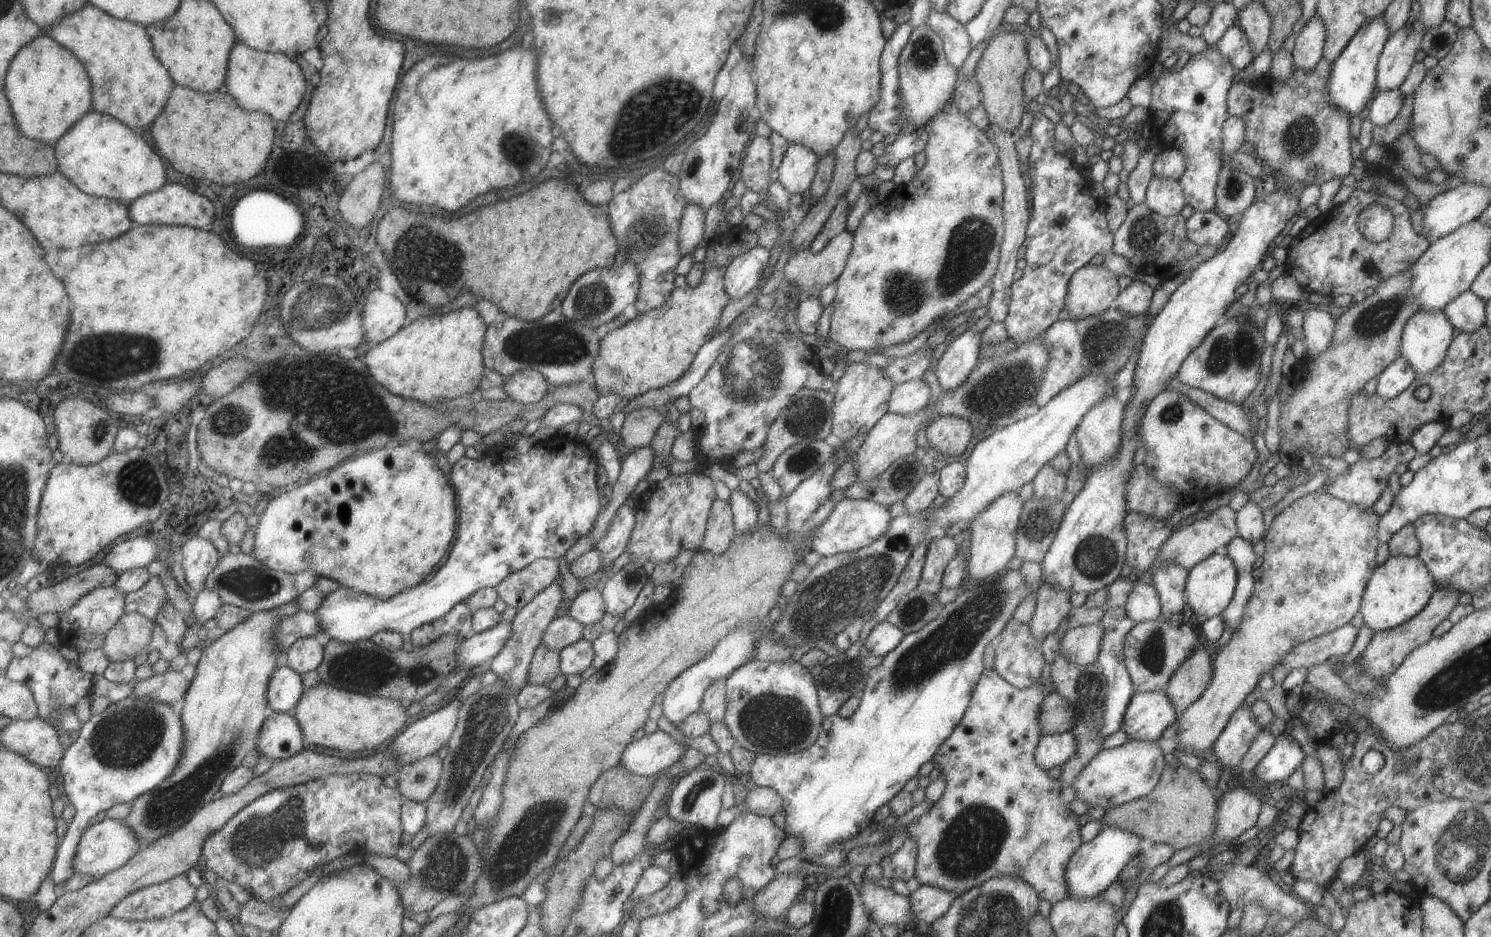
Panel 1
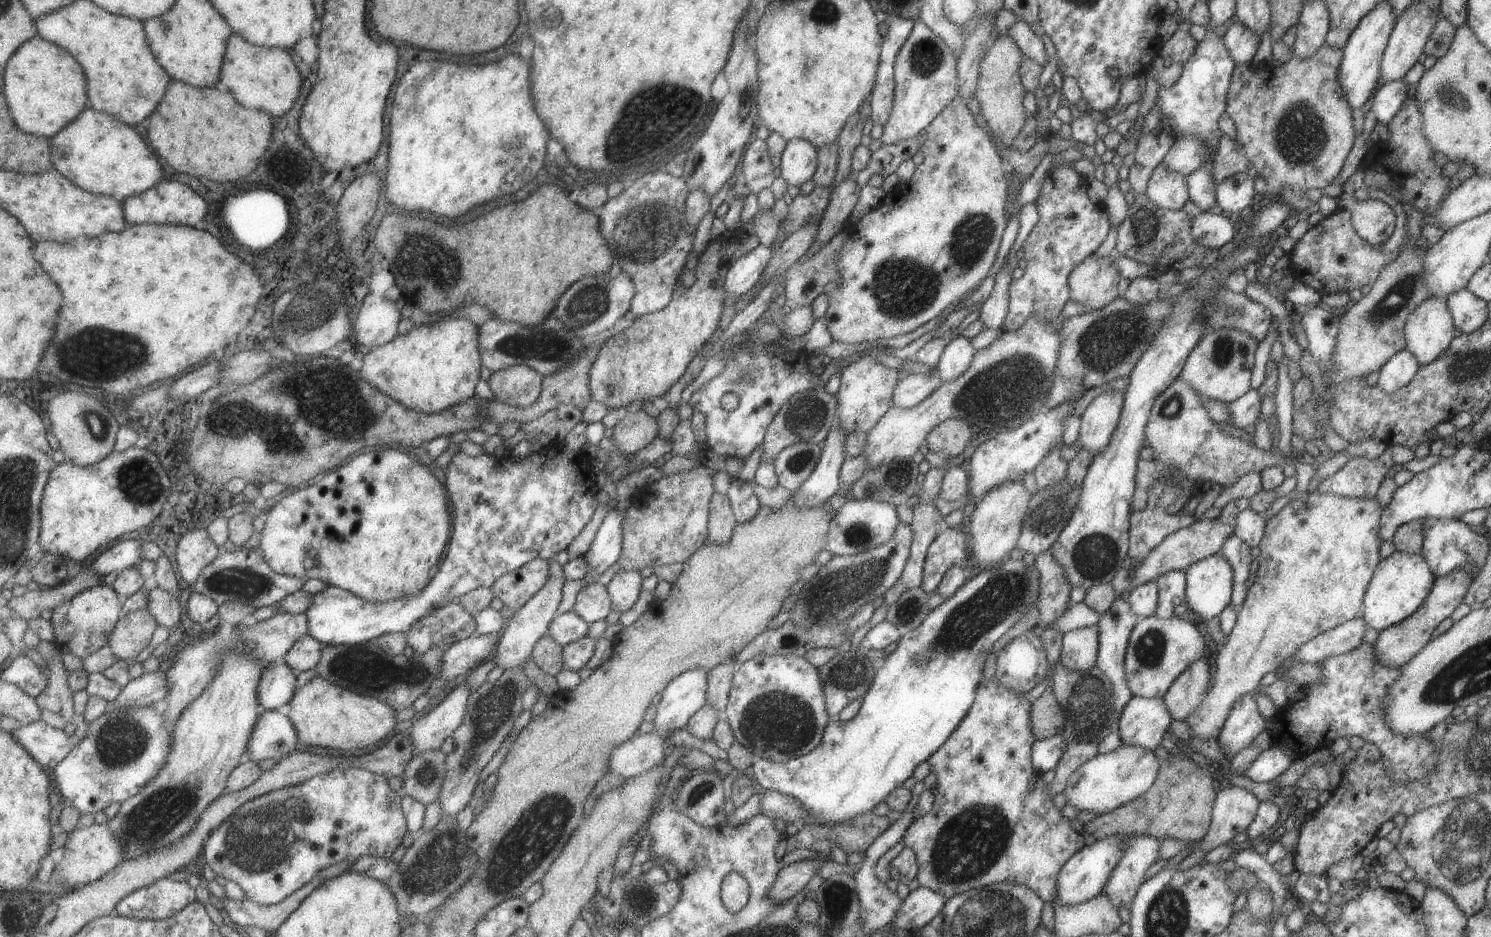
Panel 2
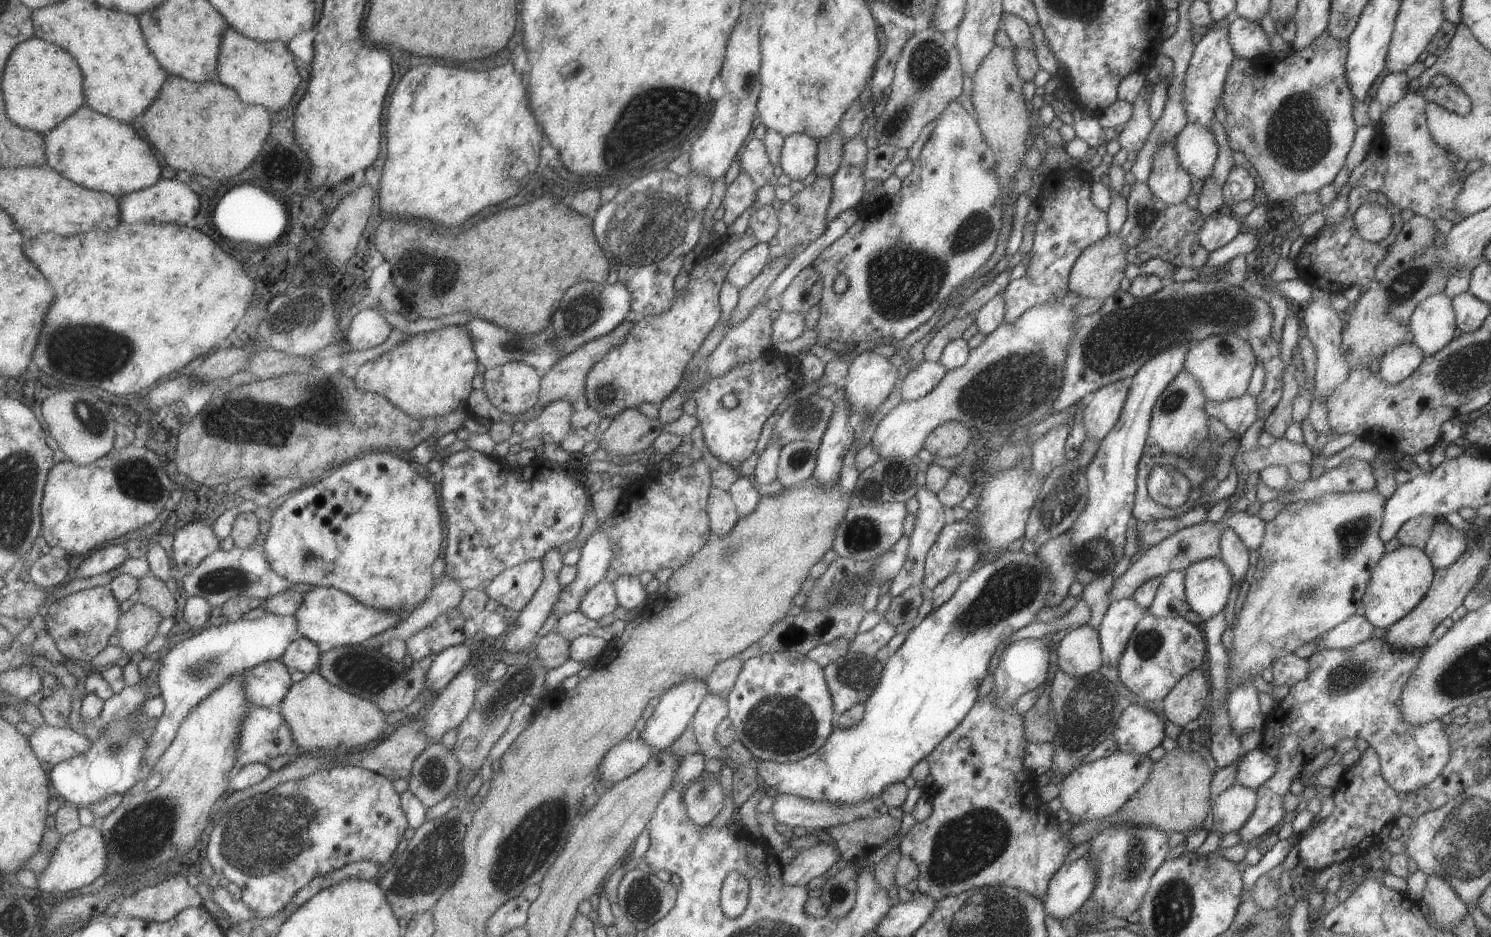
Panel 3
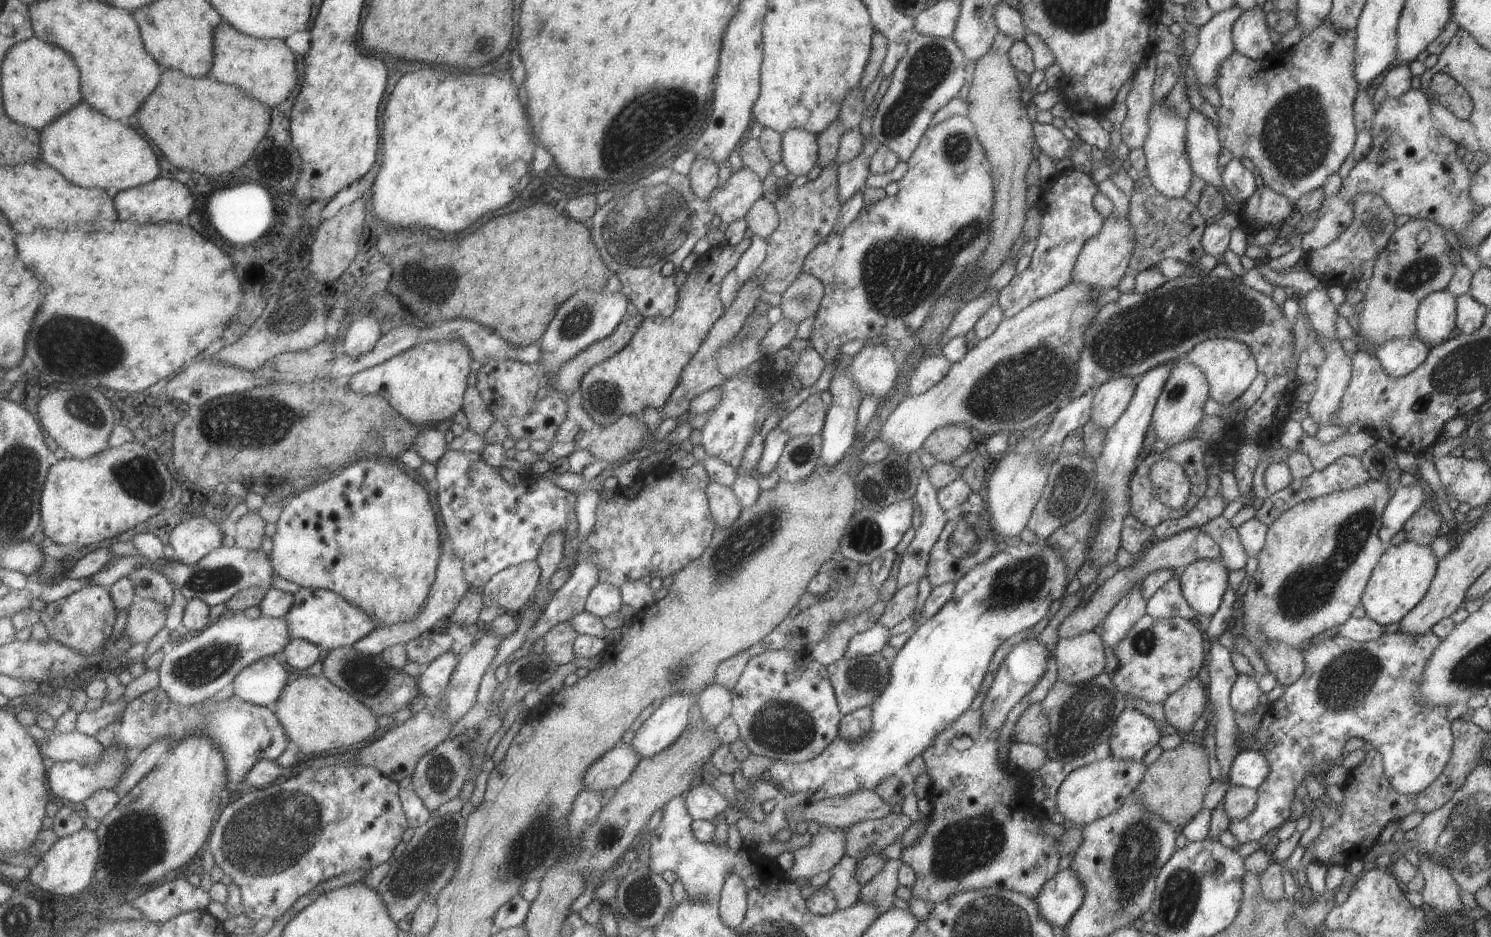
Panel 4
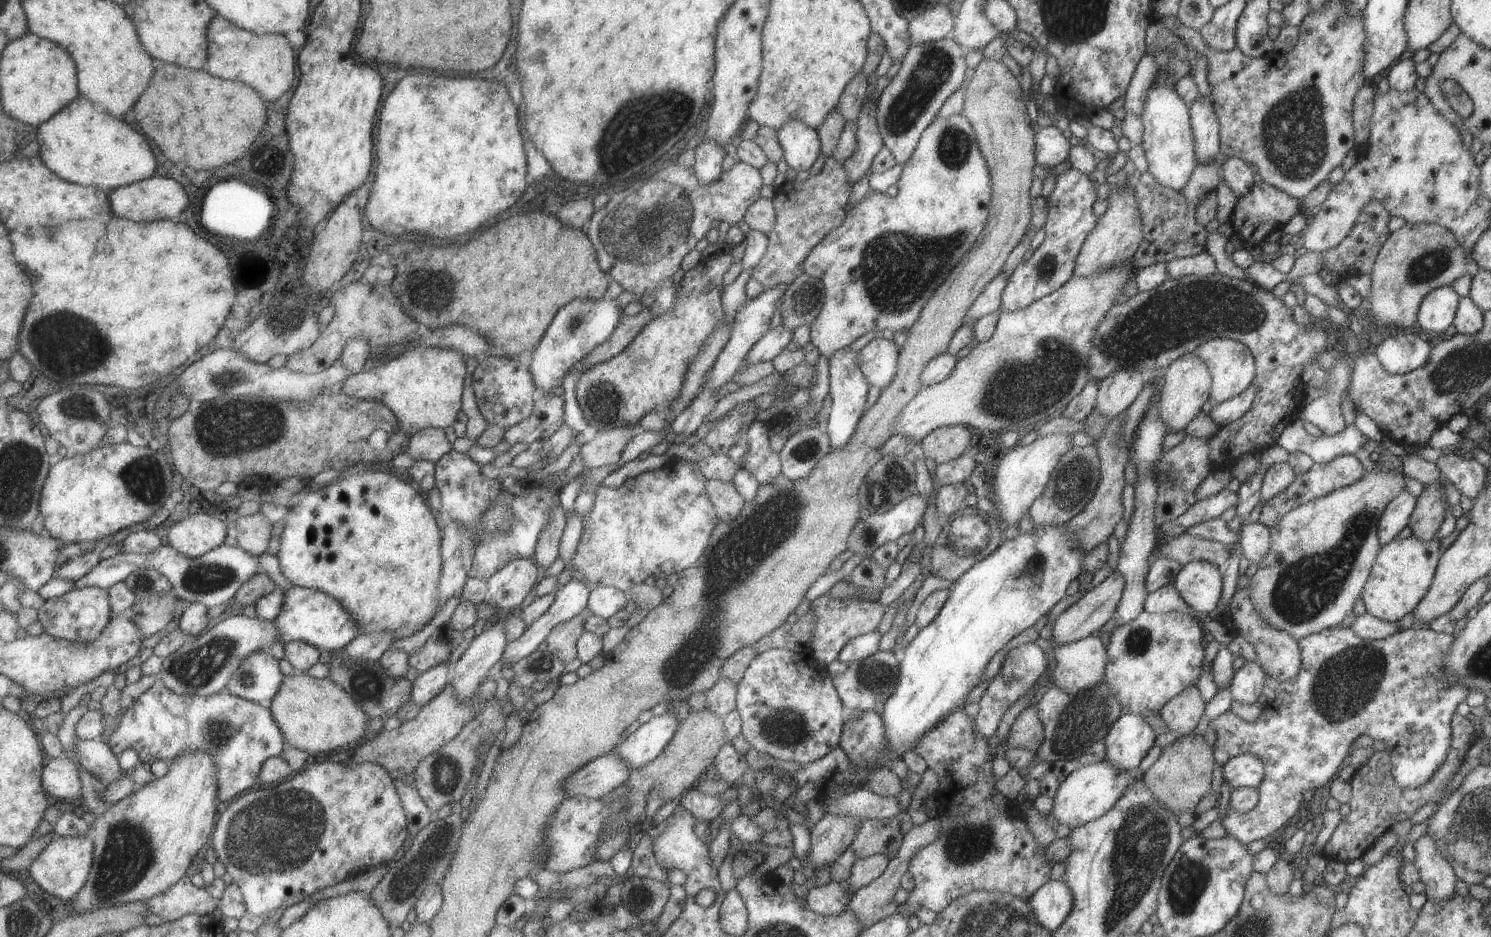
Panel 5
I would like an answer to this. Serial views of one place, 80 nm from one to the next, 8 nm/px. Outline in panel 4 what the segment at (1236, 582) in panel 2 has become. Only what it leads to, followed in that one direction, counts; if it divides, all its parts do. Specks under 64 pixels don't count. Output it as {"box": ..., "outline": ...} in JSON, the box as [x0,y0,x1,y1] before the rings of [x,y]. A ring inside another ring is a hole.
{"box":[1199,515,1246,570],"outline":[[[1221,515],[1202,524],[1199,530],[1210,536],[1220,548],[1227,570],[1237,570],[1245,566],[1246,554],[1241,546],[1236,528],[1230,527],[1229,521]]]}

